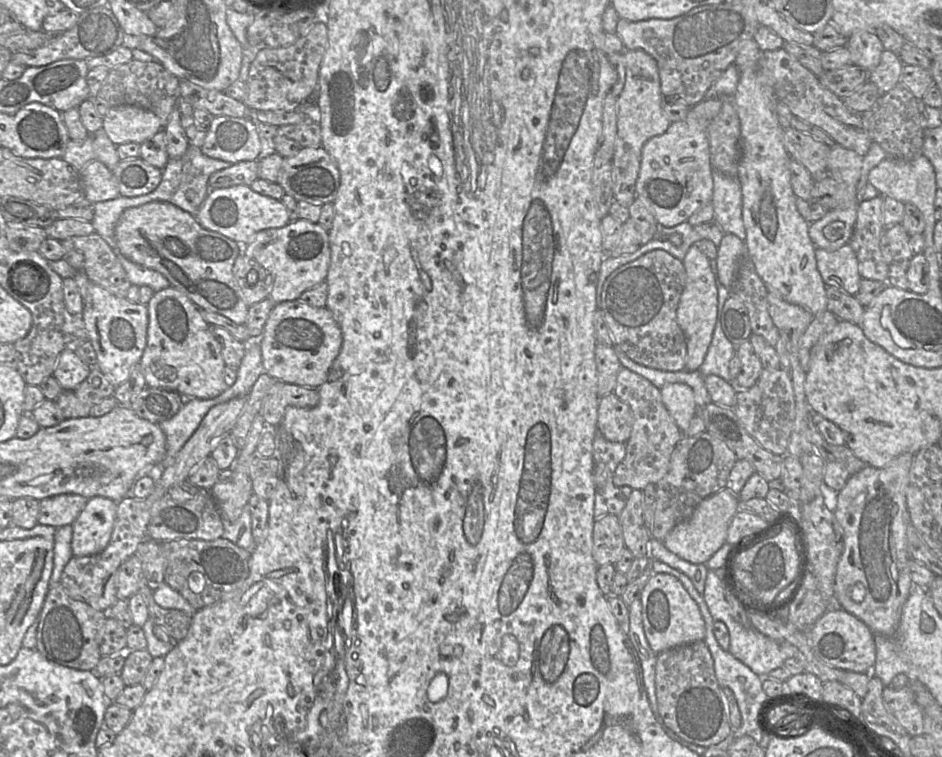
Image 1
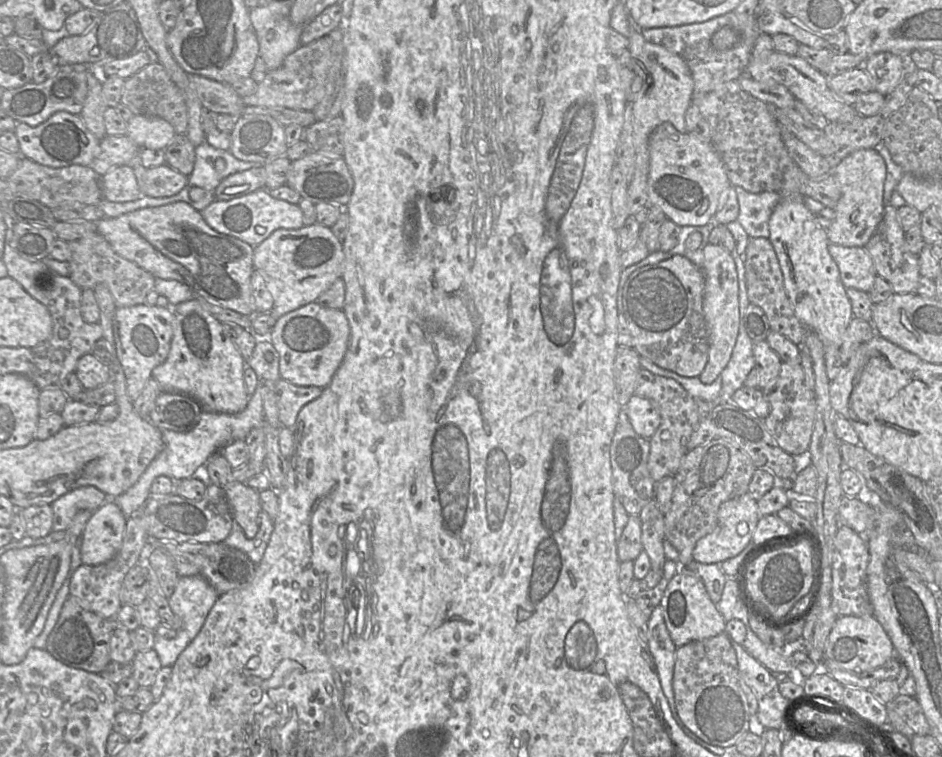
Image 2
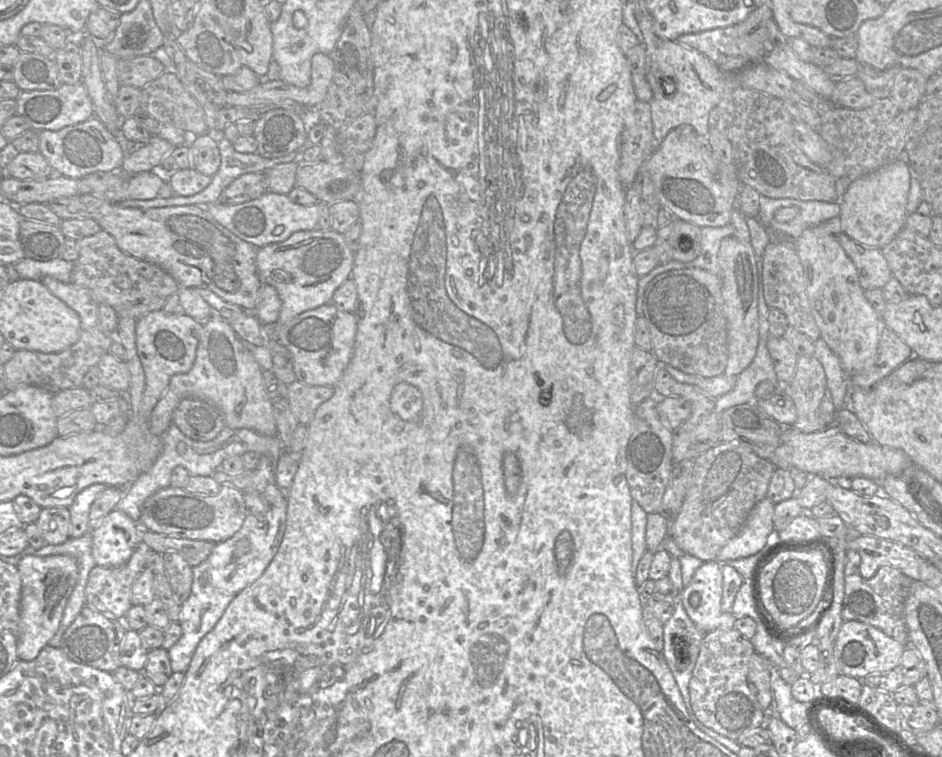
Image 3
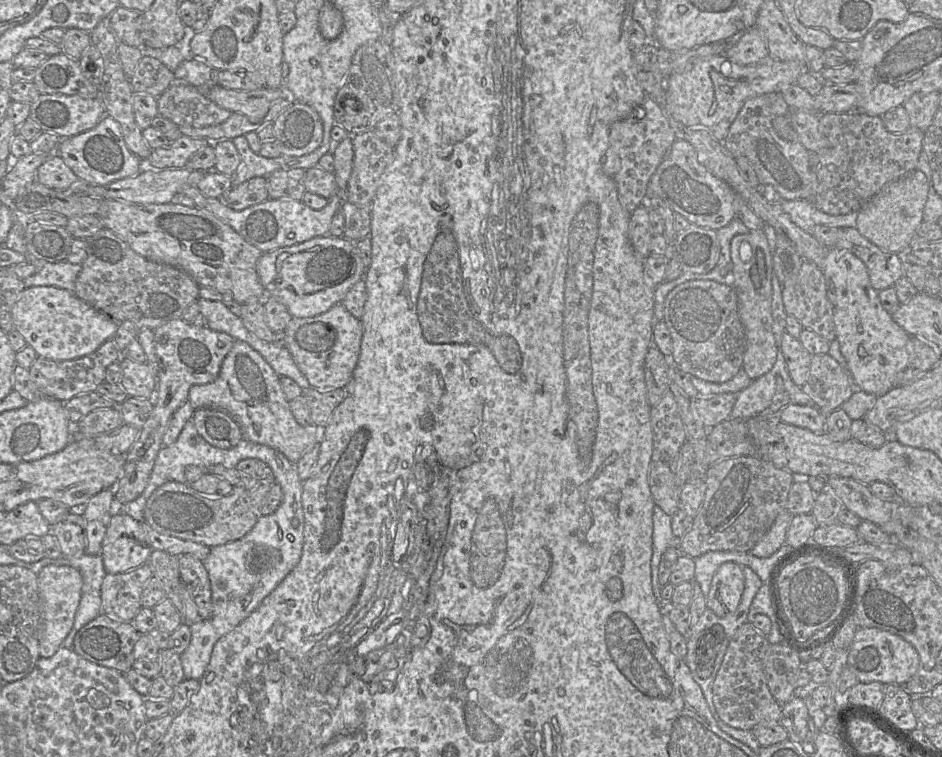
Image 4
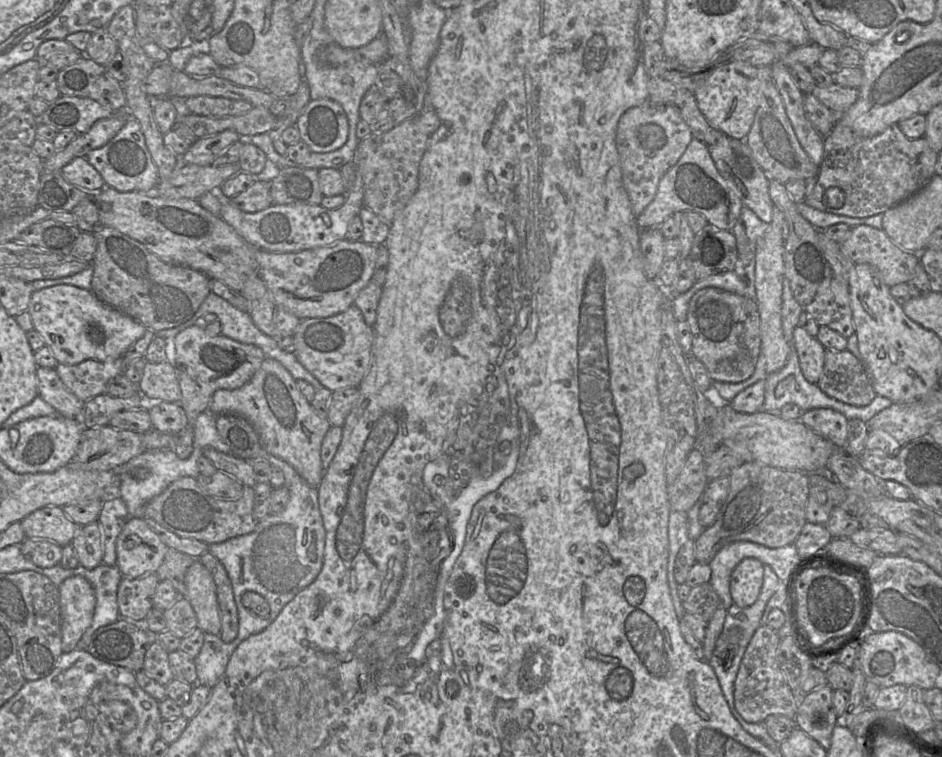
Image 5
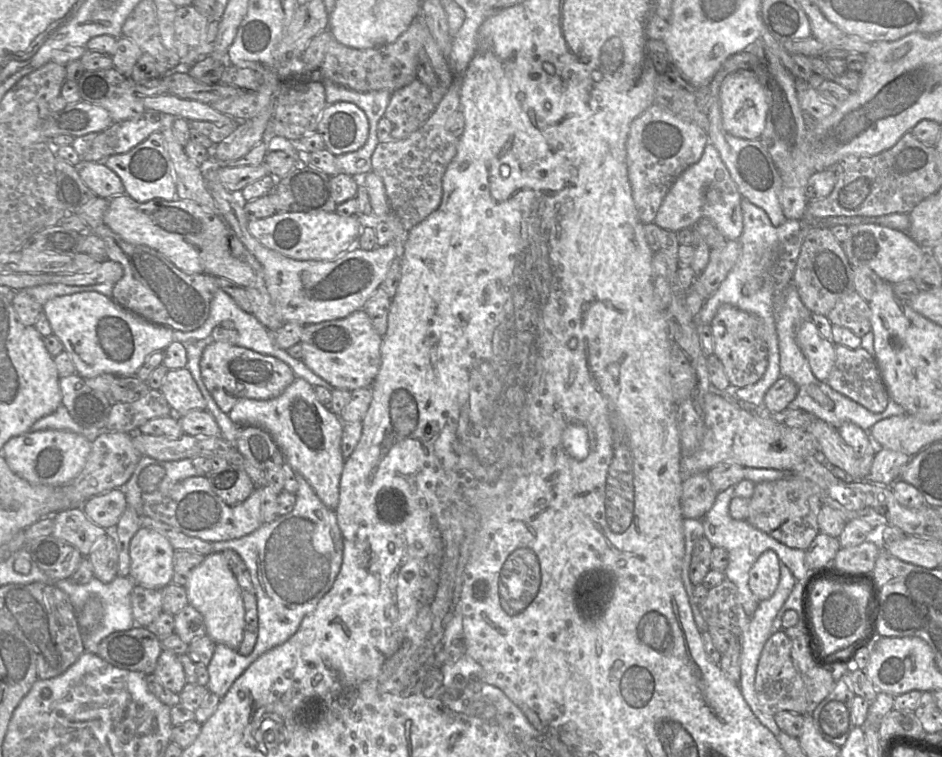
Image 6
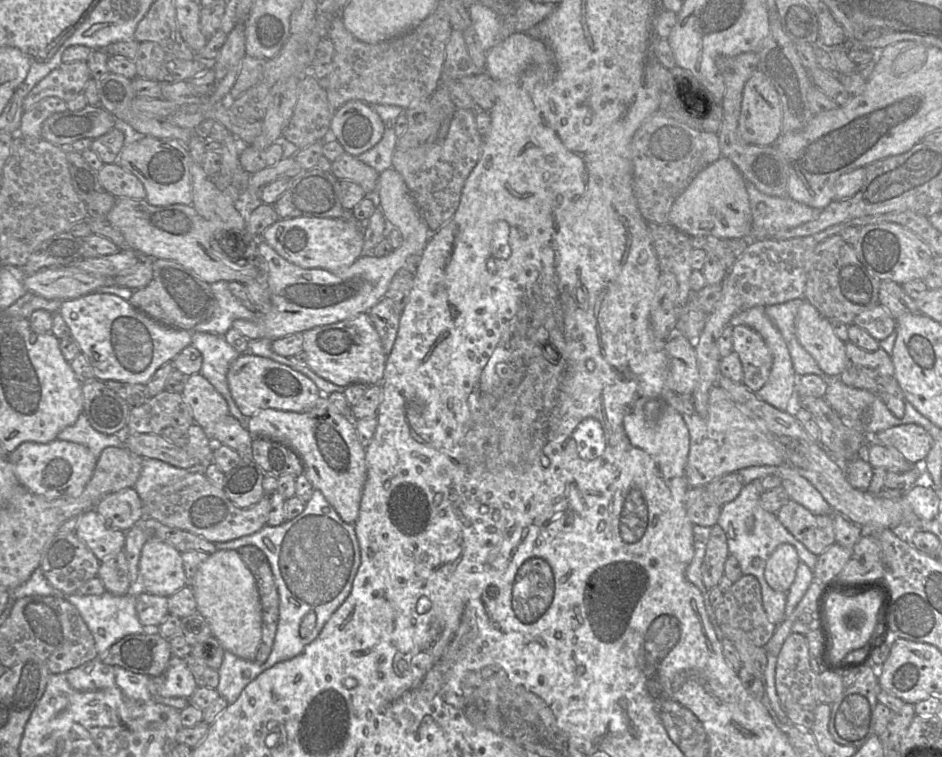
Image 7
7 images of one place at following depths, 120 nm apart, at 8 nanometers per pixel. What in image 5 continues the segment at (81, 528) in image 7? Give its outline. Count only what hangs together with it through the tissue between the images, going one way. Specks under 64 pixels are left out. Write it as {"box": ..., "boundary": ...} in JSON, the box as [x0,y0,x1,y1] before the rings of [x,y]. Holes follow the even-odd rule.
{"box":[19,506,81,546],"boundary":[[[58,506],[39,508],[19,523],[26,539],[47,539],[61,546],[71,544],[81,527],[65,514],[62,507]]]}

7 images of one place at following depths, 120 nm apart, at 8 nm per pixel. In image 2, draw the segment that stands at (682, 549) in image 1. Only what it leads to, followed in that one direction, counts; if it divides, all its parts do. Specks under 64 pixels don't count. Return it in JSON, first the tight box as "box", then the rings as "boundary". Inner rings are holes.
{"box":[692,492,760,564],"boundary":[[[748,492],[740,497],[725,501],[718,510],[717,527],[697,541],[692,552],[692,559],[703,564],[720,564],[737,556],[751,544],[760,517],[757,501],[751,498]]]}

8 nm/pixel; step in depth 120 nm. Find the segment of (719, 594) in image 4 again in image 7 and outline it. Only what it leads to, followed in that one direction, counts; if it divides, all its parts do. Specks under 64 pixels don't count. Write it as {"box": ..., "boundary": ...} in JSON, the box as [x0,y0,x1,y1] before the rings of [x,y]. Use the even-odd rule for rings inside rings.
{"box":[764,544,800,592],"boundary":[[[790,544],[779,545],[766,561],[764,579],[771,589],[787,592],[793,584],[800,559]]]}

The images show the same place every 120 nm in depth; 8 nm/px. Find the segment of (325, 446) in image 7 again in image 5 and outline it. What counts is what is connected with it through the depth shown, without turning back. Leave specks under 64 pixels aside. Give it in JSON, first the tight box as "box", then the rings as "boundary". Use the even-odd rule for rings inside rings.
{"box":[207,357,332,487],"boundary":[[[267,357],[242,387],[217,390],[209,401],[207,411],[248,420],[269,454],[289,463],[312,487],[320,485],[326,470],[322,464],[321,445],[332,425],[301,393],[296,379],[280,362]]]}

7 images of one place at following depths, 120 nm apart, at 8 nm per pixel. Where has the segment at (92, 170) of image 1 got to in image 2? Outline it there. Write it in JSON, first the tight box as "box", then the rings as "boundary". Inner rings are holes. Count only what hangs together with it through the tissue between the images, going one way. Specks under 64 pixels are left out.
{"box":[101,166,143,202],"boundary":[[[117,166],[101,176],[102,197],[110,202],[131,202],[140,199],[143,194],[140,190],[135,170],[130,166]]]}

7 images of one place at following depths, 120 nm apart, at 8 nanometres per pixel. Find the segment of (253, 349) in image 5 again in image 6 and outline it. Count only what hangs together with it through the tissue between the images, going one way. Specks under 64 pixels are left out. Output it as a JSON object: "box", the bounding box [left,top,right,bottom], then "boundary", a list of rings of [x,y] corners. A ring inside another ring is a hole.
{"box":[200,341,296,414],"boundary":[[[210,341],[204,348],[200,369],[205,387],[227,414],[241,398],[268,400],[279,396],[296,378],[293,370],[276,357],[220,341]]]}

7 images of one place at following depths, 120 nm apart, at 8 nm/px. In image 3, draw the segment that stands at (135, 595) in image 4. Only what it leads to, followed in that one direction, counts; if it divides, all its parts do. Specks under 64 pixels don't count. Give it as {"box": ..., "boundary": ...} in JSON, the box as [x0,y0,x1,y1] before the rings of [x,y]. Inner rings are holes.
{"box":[85,542,149,620],"boundary":[[[140,542],[130,559],[118,567],[95,566],[85,587],[86,606],[123,620],[132,606],[131,588],[146,567],[149,546]]]}

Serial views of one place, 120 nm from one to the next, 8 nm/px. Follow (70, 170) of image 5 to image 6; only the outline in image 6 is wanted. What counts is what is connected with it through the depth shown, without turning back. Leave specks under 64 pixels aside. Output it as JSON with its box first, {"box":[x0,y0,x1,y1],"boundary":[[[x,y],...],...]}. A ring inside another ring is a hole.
{"box":[75,161,126,199],"boundary":[[[83,161],[75,166],[83,182],[96,196],[110,199],[126,194],[120,177],[103,162]]]}

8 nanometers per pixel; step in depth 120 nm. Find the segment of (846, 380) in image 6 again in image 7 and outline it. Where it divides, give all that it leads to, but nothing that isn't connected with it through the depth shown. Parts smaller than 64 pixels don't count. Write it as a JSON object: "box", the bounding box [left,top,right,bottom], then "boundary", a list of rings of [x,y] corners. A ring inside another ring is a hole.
{"box":[838,341,906,418],"boundary":[[[847,341],[846,363],[838,379],[848,387],[866,390],[874,394],[882,400],[896,417],[899,418],[904,415],[906,400],[895,376],[895,368],[891,355],[883,348],[879,348],[876,351],[867,351]]]}

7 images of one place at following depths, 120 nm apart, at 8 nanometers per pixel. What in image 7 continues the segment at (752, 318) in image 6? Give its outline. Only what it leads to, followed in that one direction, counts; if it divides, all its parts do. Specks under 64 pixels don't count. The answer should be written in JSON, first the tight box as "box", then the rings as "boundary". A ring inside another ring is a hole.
{"box":[732,327,773,391],"boundary":[[[732,327],[732,349],[740,358],[742,382],[752,391],[761,389],[771,373],[773,357],[763,337],[753,328]]]}

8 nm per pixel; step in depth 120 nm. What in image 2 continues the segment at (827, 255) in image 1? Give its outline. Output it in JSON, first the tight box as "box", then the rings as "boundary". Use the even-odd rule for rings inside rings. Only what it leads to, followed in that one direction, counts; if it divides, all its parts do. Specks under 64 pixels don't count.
{"box":[829,245,877,292],"boundary":[[[829,245],[829,253],[836,262],[845,288],[868,292],[877,277],[872,257],[864,247]]]}

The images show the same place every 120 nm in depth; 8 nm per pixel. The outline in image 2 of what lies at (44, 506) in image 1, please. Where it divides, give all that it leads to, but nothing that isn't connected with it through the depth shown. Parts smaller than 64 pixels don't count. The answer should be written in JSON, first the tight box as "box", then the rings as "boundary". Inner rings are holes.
{"box":[51,486,111,531],"boundary":[[[83,486],[62,495],[51,504],[53,531],[67,531],[79,512],[94,511],[107,500],[111,498],[94,486]]]}

